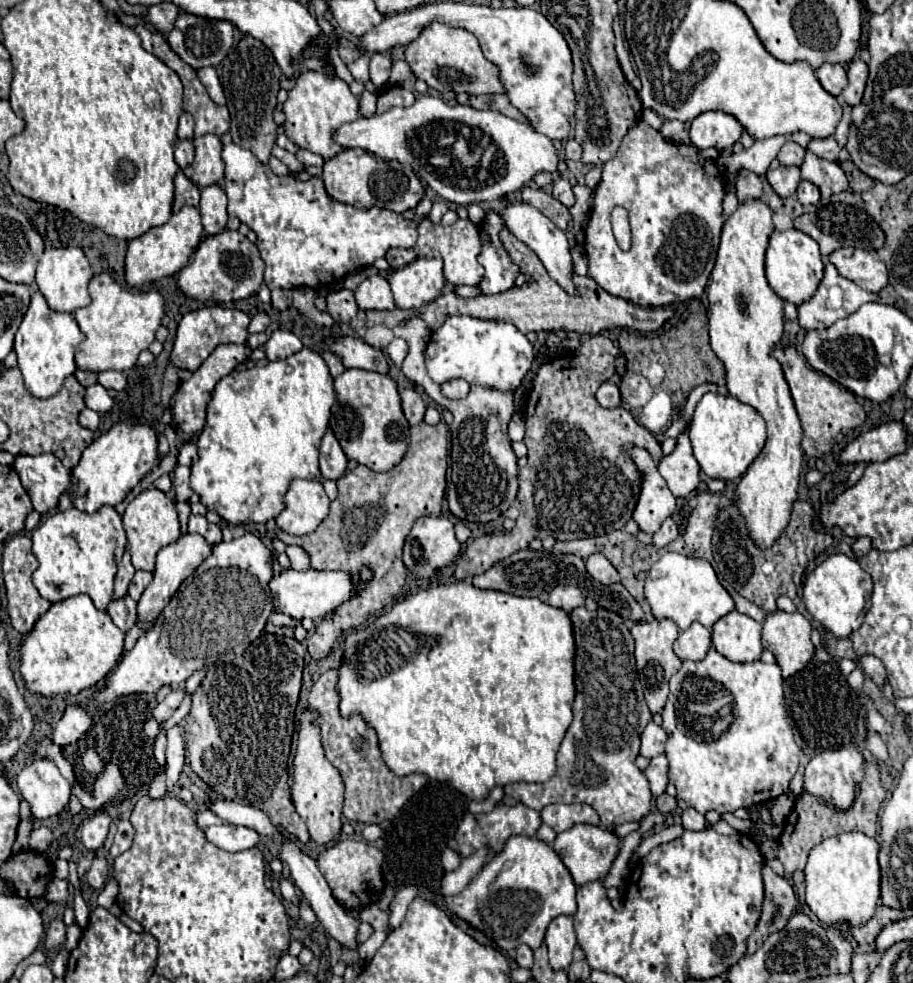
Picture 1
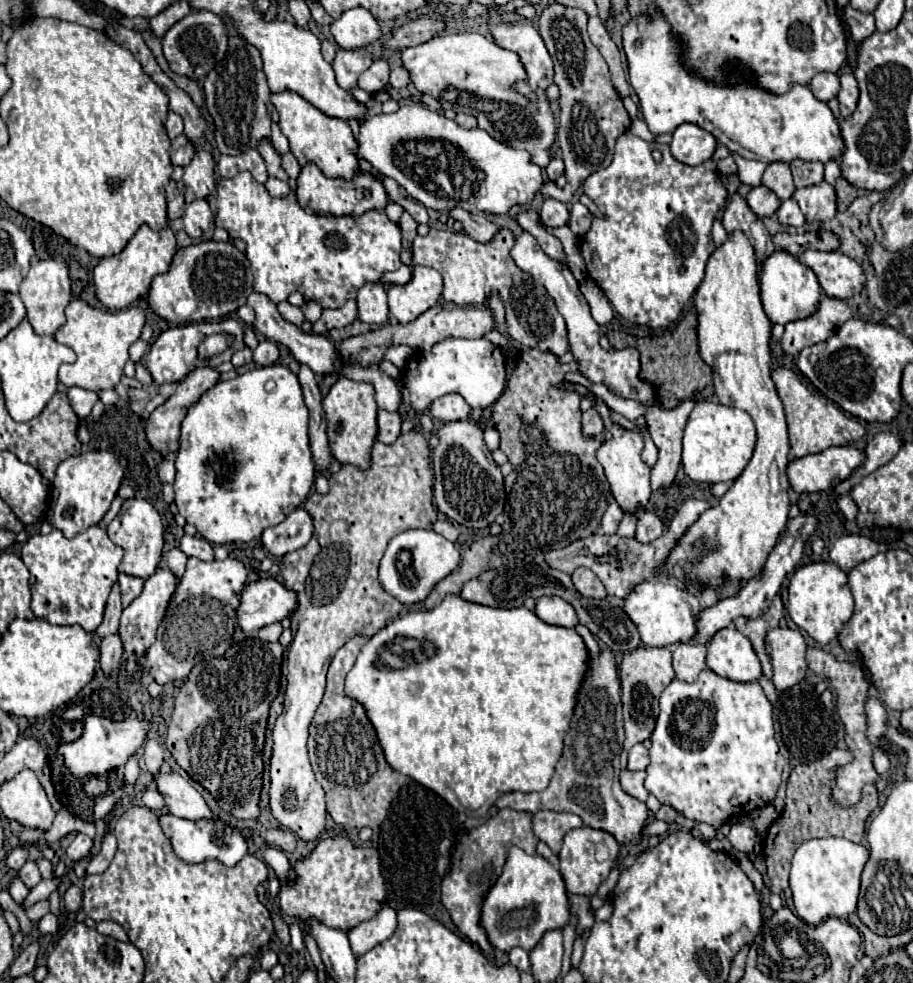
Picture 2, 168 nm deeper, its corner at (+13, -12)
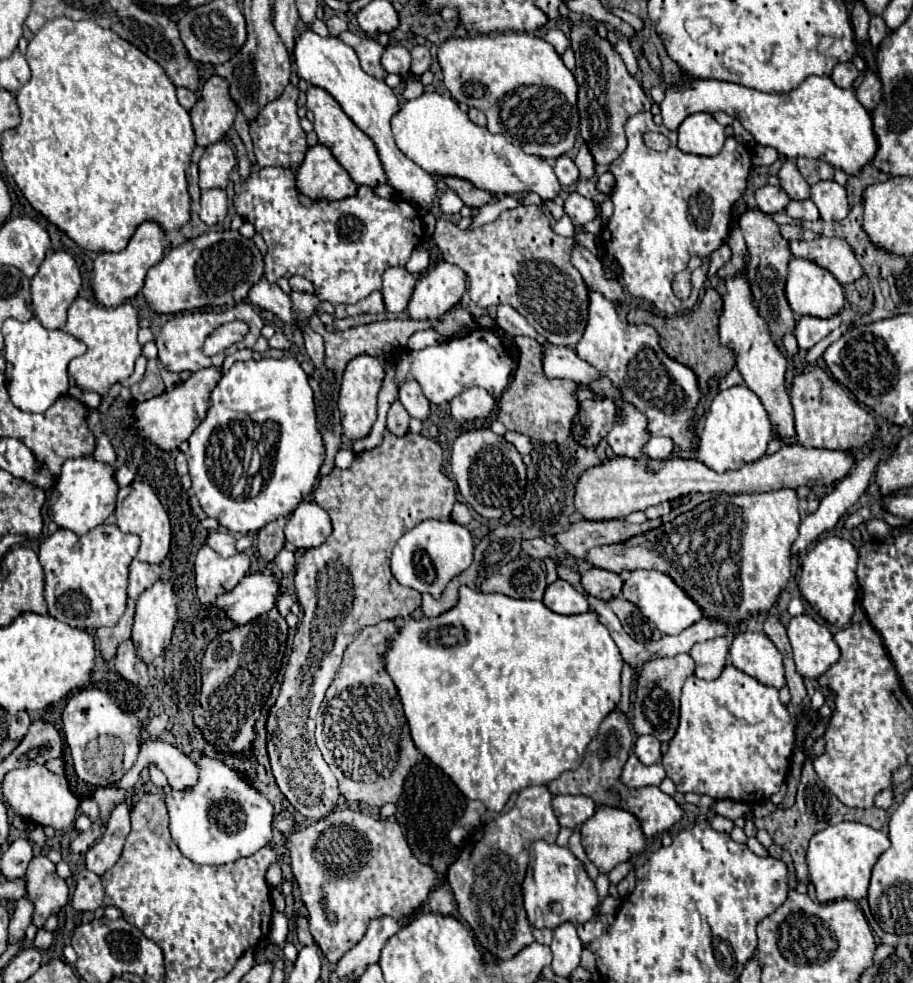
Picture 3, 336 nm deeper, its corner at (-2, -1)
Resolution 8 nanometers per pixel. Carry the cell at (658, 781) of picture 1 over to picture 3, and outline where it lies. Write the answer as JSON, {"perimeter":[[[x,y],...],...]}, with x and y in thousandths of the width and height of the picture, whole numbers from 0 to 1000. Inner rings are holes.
{"perimeter":[[[696,768],[689,770],[689,774],[682,780],[680,792],[687,801],[709,801],[709,799],[722,799],[728,792],[726,780],[720,778],[704,778]]]}

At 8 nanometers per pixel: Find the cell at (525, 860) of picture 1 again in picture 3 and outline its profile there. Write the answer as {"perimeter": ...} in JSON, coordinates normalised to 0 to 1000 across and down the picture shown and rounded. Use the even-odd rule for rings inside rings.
{"perimeter":[[[586,856],[582,860],[579,882],[571,904],[573,904],[573,925],[584,945],[595,945],[595,943],[608,945],[619,937],[641,939],[650,933],[650,925],[654,921],[652,898],[643,892],[639,878],[632,876],[621,862],[604,860],[597,856]]]}

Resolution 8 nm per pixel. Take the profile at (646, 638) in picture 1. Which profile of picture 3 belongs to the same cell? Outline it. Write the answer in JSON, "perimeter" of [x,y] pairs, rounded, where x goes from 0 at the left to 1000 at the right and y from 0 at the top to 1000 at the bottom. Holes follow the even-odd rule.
{"perimeter":[[[746,664],[739,668],[722,668],[713,670],[704,677],[700,691],[696,695],[696,711],[693,711],[693,742],[698,748],[717,748],[722,754],[735,754],[739,748],[742,731],[744,731],[744,705],[748,693],[761,683],[761,672],[757,666]]]}

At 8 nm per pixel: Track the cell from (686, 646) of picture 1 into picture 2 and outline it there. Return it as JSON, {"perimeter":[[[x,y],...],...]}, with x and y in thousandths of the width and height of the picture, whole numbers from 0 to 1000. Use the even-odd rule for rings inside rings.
{"perimeter":[[[740,655],[736,659],[740,690],[749,694],[760,694],[765,686],[773,680],[773,657],[771,655]]]}

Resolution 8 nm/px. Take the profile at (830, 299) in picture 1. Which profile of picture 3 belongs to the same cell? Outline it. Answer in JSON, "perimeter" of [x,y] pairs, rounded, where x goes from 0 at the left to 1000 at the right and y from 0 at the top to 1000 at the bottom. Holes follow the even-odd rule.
{"perimeter":[[[921,318],[906,322],[906,325],[886,322],[886,320],[875,322],[875,327],[871,331],[871,343],[873,343],[875,355],[886,357],[893,349],[897,349],[901,343],[906,343],[919,331],[921,331]]]}

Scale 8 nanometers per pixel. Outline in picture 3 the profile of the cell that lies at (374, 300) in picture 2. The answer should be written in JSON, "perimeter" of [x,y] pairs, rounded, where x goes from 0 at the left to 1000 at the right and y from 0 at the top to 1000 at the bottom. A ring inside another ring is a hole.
{"perimeter":[[[426,272],[419,278],[419,306],[426,318],[439,318],[446,314],[450,296],[455,292],[455,280],[441,272]]]}

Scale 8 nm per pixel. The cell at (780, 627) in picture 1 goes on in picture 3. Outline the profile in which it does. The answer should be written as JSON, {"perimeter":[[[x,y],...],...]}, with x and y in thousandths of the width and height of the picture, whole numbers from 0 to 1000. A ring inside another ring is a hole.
{"perimeter":[[[886,626],[869,628],[862,636],[862,646],[877,689],[899,689],[919,670],[919,658],[910,642]]]}

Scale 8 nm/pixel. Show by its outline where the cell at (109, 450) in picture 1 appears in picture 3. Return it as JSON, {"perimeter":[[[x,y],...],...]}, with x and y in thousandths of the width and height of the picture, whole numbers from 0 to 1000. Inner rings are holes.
{"perimeter":[[[102,463],[73,467],[58,497],[58,508],[56,508],[58,530],[69,538],[82,540],[84,544],[91,544],[102,536],[111,534],[126,520],[126,512],[128,512],[130,493],[124,487],[124,481],[126,481],[126,473],[106,469]]]}

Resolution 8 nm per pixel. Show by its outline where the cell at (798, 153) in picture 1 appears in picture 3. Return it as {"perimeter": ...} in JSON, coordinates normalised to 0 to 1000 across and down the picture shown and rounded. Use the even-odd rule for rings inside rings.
{"perimeter":[[[860,162],[860,166],[855,168],[853,174],[853,184],[855,184],[855,192],[866,200],[866,202],[884,202],[886,200],[886,186],[880,182],[880,178],[875,176],[873,168],[869,162]]]}

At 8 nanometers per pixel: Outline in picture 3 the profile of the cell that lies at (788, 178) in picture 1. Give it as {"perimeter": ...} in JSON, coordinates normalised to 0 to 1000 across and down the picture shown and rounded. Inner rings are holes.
{"perimeter":[[[836,188],[834,192],[827,194],[827,207],[829,207],[829,213],[840,217],[840,219],[847,219],[851,215],[858,215],[864,207],[864,198],[855,192],[855,190],[847,190],[847,188]]]}

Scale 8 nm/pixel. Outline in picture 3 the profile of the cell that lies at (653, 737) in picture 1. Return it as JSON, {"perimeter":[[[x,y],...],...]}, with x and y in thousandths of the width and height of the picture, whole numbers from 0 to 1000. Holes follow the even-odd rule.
{"perimeter":[[[702,748],[698,752],[693,764],[700,770],[700,774],[706,776],[706,778],[722,776],[722,772],[724,772],[724,754],[715,748]]]}

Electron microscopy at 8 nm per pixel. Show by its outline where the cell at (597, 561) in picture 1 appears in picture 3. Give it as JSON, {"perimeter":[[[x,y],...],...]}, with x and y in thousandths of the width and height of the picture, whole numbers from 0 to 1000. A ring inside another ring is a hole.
{"perimeter":[[[647,575],[636,577],[634,583],[636,583],[636,593],[639,593],[639,597],[641,597],[647,605],[658,607],[658,609],[665,609],[665,611],[680,605],[682,591],[678,589],[676,583],[665,581],[665,579],[656,579],[656,577],[647,577]]]}

